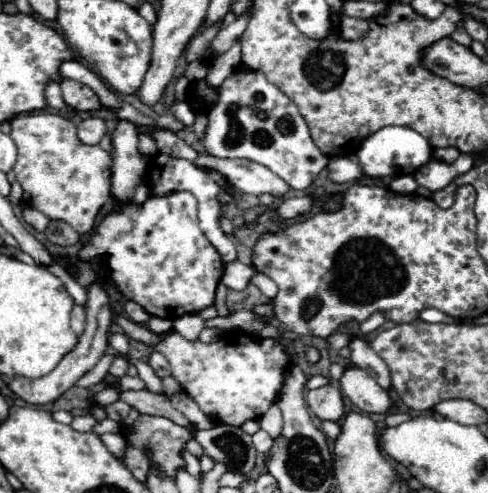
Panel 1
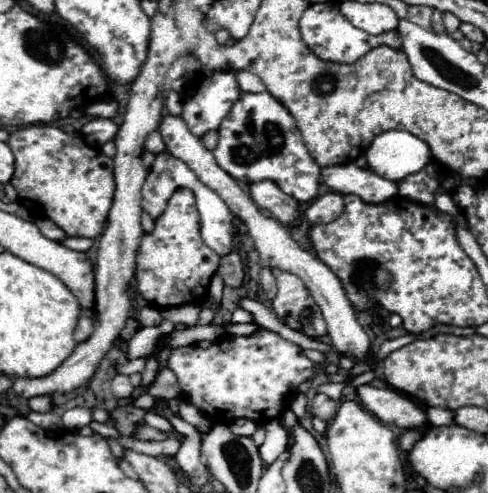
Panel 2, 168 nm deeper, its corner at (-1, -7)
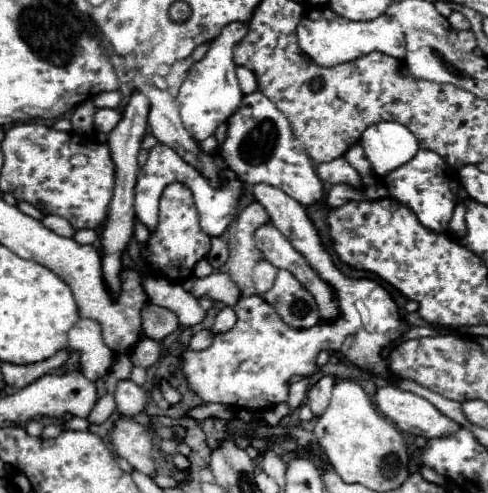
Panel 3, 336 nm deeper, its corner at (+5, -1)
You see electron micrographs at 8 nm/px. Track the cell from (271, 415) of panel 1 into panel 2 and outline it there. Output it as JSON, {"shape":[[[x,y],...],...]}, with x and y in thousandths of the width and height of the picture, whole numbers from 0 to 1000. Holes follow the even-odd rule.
{"shape":[[[557,850],[545,858],[545,895],[533,903],[533,927],[545,943],[557,943],[570,923],[590,903],[590,874],[574,862],[570,850]]]}

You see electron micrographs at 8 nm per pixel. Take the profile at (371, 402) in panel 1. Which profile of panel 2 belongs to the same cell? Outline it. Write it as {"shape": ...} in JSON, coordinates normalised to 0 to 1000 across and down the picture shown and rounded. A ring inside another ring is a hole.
{"shape":[[[738,781],[734,801],[738,817],[791,862],[811,862],[820,870],[857,870],[877,858],[873,834],[807,789]]]}

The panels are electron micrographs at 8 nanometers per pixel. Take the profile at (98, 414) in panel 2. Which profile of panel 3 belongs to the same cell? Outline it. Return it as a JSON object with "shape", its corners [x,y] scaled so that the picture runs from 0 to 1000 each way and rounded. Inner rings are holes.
{"shape":[[[217,797],[205,809],[201,817],[193,822],[193,830],[184,836],[178,850],[186,860],[209,860],[225,848],[230,838],[238,834],[238,822],[234,822],[234,803]]]}

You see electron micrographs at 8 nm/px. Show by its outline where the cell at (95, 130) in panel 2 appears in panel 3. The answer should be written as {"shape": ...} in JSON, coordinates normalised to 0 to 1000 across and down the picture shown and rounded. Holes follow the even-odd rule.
{"shape":[[[201,221],[193,233],[193,258],[205,270],[225,270],[246,245],[246,229],[238,221]]]}

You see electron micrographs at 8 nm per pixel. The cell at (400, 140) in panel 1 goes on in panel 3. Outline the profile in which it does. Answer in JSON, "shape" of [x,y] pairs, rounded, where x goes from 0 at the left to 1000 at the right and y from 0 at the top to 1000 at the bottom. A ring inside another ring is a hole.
{"shape":[[[779,245],[758,254],[738,282],[746,310],[775,359],[832,335],[857,310],[857,282],[811,245]]]}

